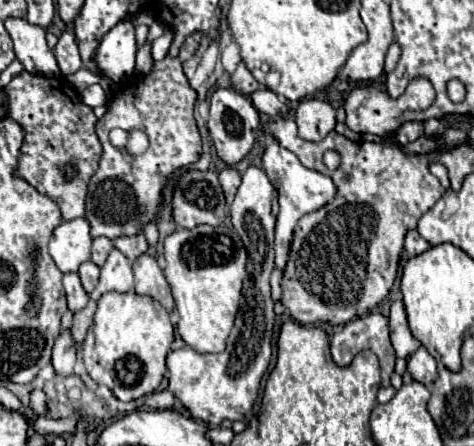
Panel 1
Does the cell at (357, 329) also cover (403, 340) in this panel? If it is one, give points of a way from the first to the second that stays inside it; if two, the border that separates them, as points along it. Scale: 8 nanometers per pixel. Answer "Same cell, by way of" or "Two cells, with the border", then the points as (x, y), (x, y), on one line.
Two cells, with the border (388, 317), (390, 340), (392, 346), (394, 347), (397, 358)

